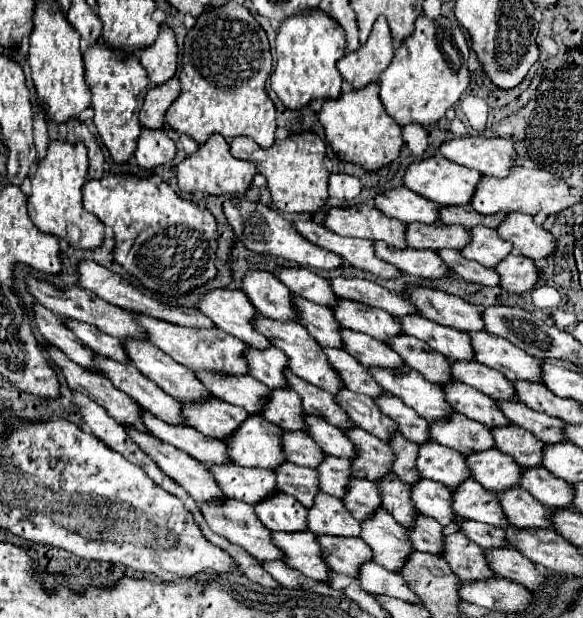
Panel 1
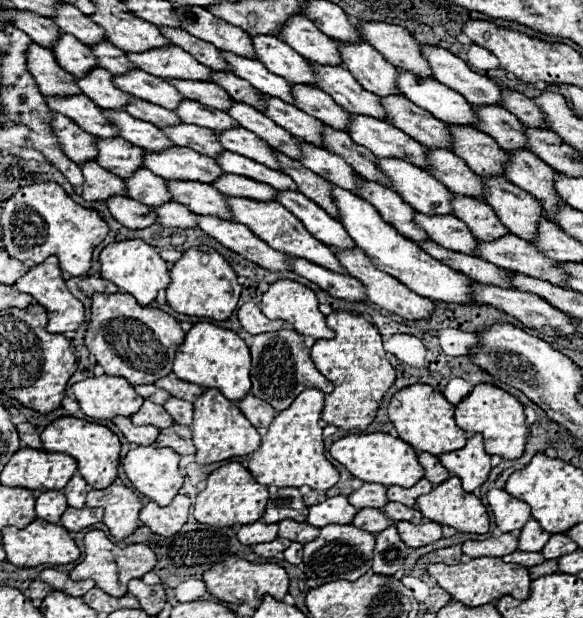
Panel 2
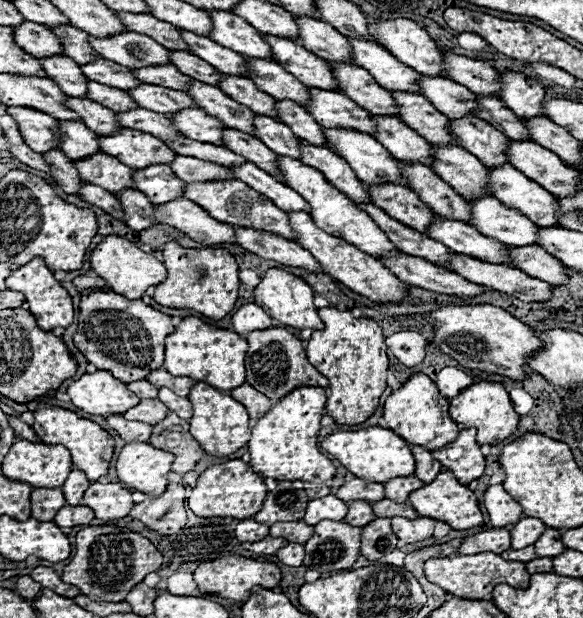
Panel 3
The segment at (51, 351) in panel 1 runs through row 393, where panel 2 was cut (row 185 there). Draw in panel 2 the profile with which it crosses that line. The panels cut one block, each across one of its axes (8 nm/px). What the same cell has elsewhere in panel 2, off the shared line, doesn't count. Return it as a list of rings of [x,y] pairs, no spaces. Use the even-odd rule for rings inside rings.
[[[82,162],[78,164],[84,176],[84,184],[80,188],[80,196],[84,200],[108,200],[110,196],[124,196],[126,188],[120,176],[110,174],[108,170],[100,168],[96,162]]]

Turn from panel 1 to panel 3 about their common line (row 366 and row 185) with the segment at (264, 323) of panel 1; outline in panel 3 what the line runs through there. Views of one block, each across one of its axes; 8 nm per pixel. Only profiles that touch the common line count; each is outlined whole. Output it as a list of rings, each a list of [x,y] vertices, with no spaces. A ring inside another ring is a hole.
[[[286,156],[278,158],[278,166],[280,166],[282,174],[286,176],[288,186],[292,190],[296,190],[312,206],[312,220],[316,222],[318,228],[354,244],[358,250],[362,250],[374,258],[382,258],[390,252],[400,252],[398,248],[394,248],[394,244],[388,240],[388,236],[374,224],[374,220],[368,216],[368,212],[360,210],[348,196],[342,196],[342,192],[338,192],[336,188],[330,188],[330,182],[322,176],[322,172],[302,164],[300,160],[286,158]]]

